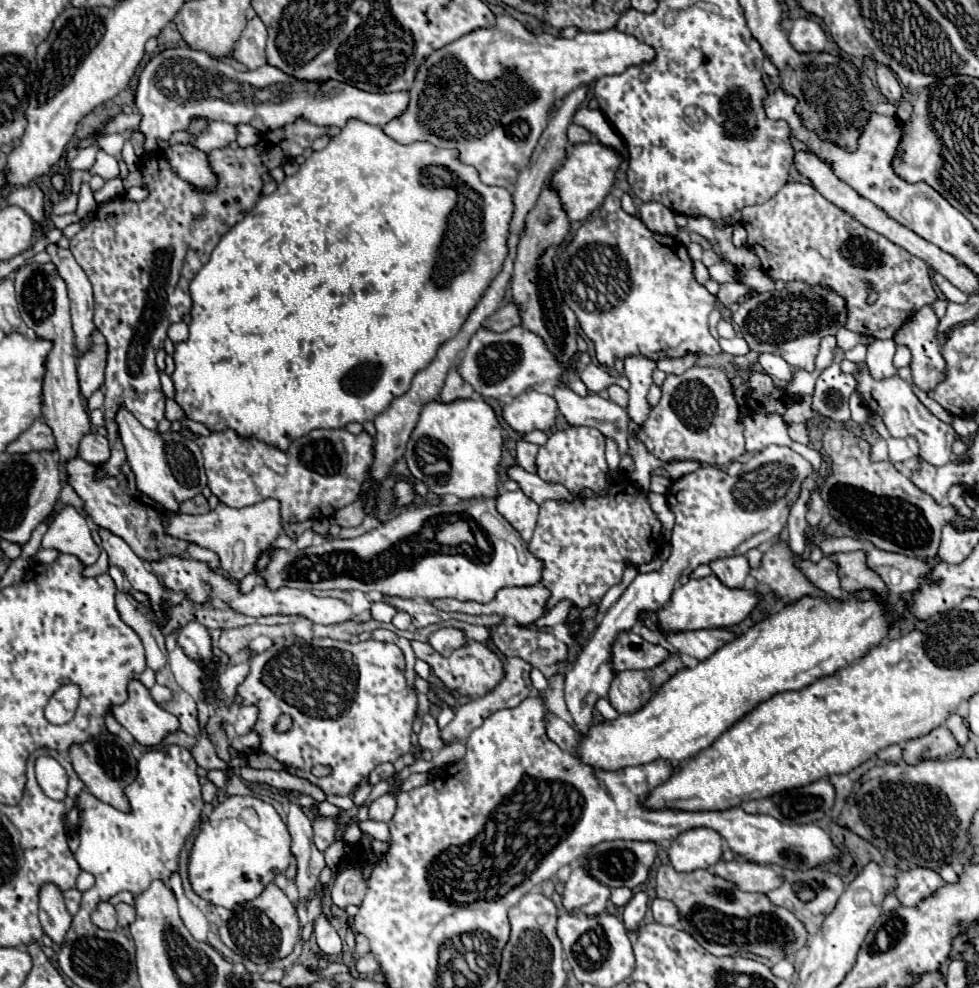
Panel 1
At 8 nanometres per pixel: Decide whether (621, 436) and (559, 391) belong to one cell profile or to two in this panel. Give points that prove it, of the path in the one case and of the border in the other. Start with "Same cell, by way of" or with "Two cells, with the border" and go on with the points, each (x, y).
Same cell, by way of (623, 415), (593, 413)

